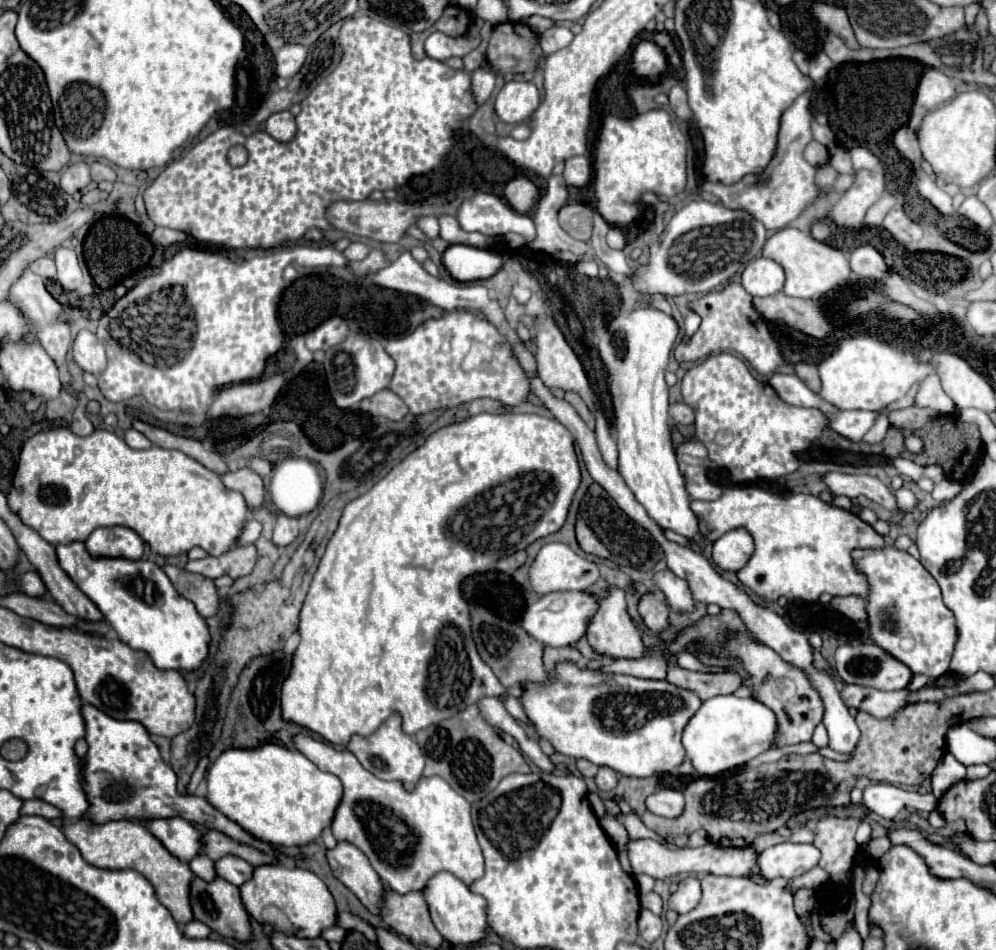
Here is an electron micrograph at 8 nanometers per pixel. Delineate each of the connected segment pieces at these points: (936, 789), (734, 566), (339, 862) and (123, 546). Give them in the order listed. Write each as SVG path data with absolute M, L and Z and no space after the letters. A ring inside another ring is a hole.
M947 751L941 761L935 767L935 773L931 775L931 787L933 787L933 795L935 799L939 799L951 785L959 783L967 779L965 777L965 765L955 761L955 757Z
M737 527L719 537L713 545L713 561L725 571L739 571L753 555L753 537L745 527Z
M339 841L333 849L327 849L327 861L333 875L351 889L373 915L379 915L383 883L365 853L347 841Z
M99 527L95 529L87 541L85 549L91 557L123 557L129 561L137 561L143 555L145 541L129 527Z

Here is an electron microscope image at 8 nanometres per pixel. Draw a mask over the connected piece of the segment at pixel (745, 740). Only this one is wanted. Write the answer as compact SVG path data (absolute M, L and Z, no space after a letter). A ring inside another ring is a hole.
M719 695L701 703L699 711L683 729L683 747L693 763L693 769L703 777L713 777L727 769L745 765L753 757L771 749L771 741L777 729L777 719L771 709L763 703L747 697Z

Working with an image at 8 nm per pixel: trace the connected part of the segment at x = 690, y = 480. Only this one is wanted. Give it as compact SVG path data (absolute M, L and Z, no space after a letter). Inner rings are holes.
M685 441L677 447L677 463L685 477L685 487L691 499L719 499L721 487L707 479L707 449L699 441Z

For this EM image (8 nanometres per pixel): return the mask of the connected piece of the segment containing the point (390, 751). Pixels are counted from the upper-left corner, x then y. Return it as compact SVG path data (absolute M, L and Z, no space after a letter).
M391 713L391 717L387 721L383 721L383 725L371 735L367 735L367 737L359 737L359 735L351 737L351 741L347 743L347 749L359 759L359 763L367 771L371 771L379 779L403 781L405 787L411 789L423 777L423 767L425 767L423 751L419 749L419 745L417 745L413 735L403 733L399 713Z

